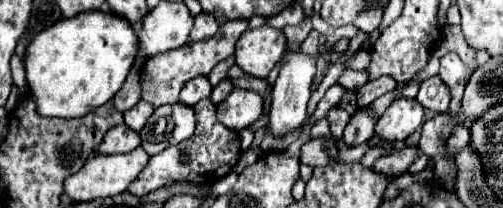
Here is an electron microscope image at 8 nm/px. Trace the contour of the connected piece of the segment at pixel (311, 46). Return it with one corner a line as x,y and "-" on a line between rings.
310,31
310,35
306,37
306,41
300,45
300,49
302,49
304,53
312,55
312,57
320,57
320,51
318,51
320,41
318,41
318,37
320,37
318,31

